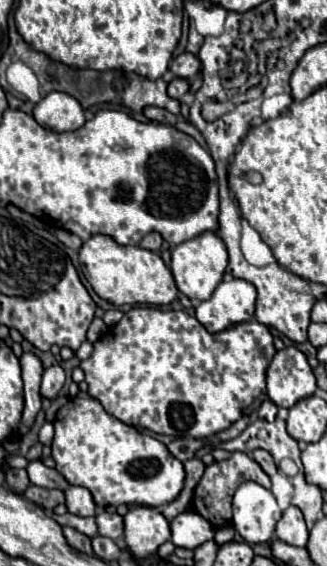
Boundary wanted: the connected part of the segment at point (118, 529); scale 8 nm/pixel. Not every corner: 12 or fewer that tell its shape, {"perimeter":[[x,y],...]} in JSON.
{"perimeter":[[99,511],[97,527],[103,537],[123,543],[123,517]]}

